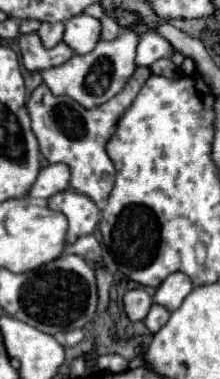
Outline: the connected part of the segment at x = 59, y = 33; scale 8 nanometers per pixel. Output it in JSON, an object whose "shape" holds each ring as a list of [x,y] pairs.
{"shape":[[[43,22],[41,26],[39,26],[39,30],[37,30],[37,34],[39,34],[39,38],[41,38],[41,44],[45,46],[45,48],[53,48],[53,46],[57,46],[59,42],[61,42],[61,38],[63,38],[63,22],[55,22],[55,24],[49,24],[49,22]]]}

